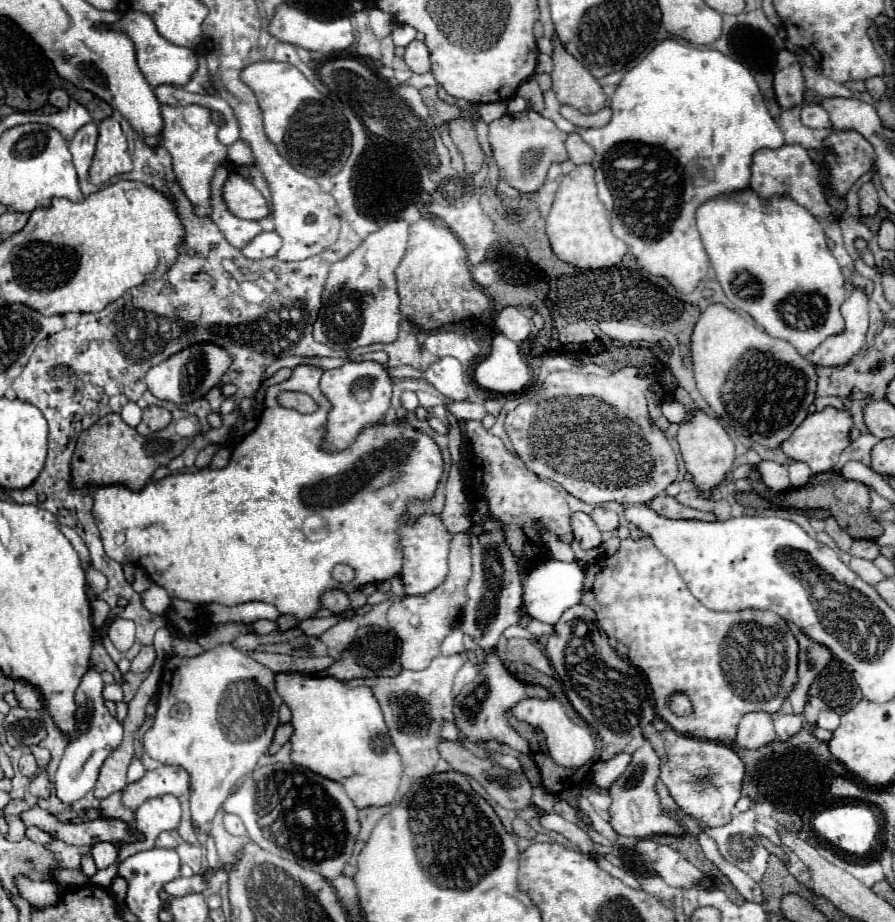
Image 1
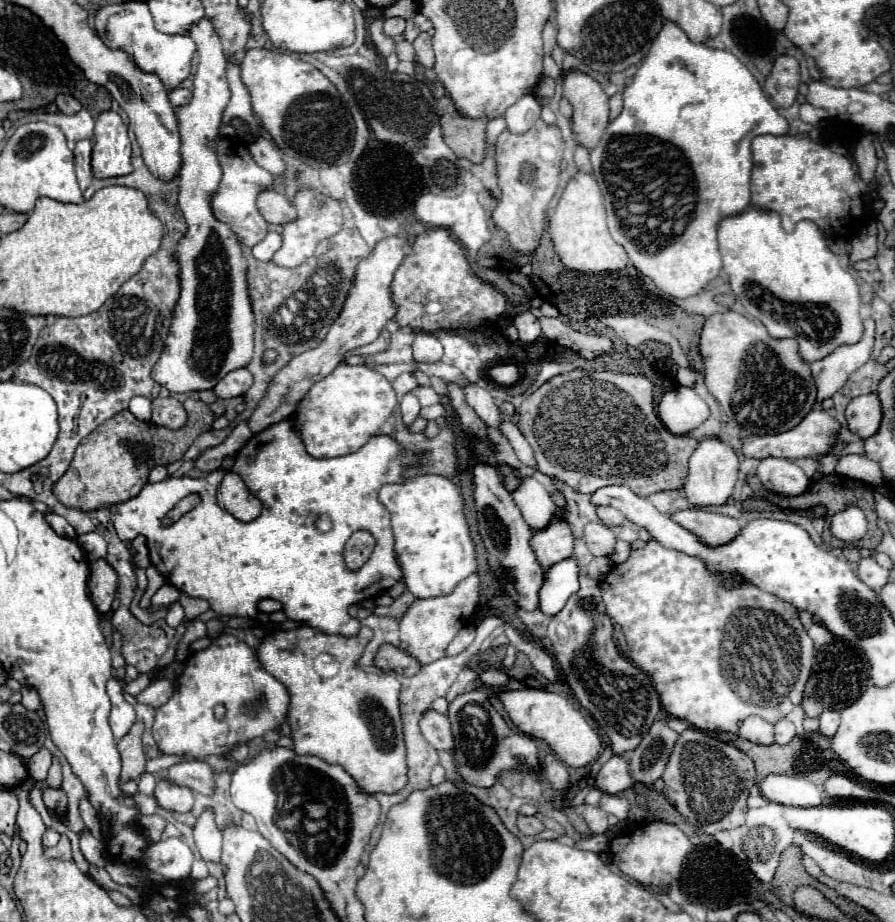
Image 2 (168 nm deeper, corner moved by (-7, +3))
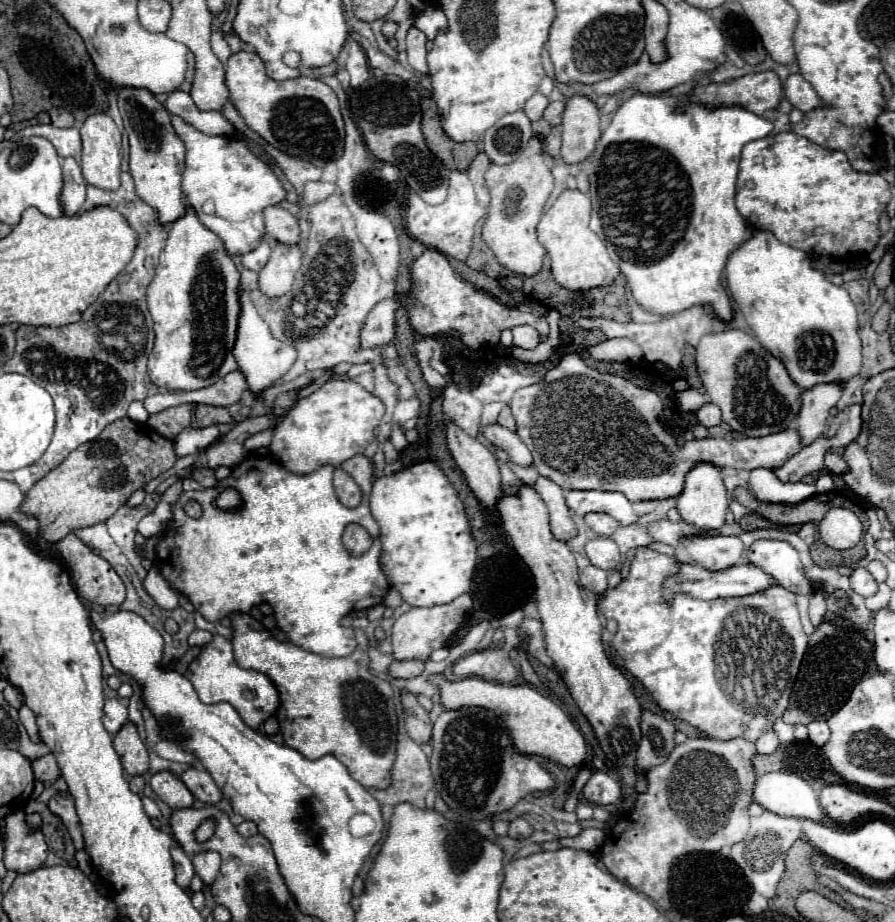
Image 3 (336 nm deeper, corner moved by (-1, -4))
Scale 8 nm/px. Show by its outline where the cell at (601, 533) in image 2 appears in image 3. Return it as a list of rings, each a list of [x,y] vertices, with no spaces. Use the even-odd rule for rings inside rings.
[[[596,538],[586,544],[588,560],[602,570],[616,570],[622,564],[618,544],[612,538]]]

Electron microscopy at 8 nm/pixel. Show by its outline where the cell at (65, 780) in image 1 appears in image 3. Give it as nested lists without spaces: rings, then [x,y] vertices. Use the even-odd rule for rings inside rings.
[[[110,698],[104,704],[104,728],[114,736],[126,722],[128,722],[128,708],[124,704],[120,704],[120,700]]]

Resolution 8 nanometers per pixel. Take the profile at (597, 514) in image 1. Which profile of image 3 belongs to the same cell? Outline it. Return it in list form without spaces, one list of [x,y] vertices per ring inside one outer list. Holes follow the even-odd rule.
[[[586,514],[584,520],[598,536],[612,536],[614,530],[620,526],[618,520],[614,520],[608,514]]]

